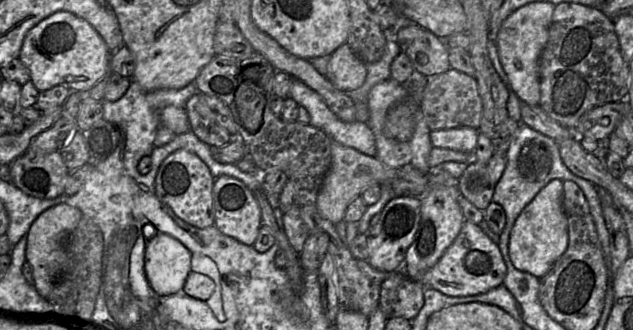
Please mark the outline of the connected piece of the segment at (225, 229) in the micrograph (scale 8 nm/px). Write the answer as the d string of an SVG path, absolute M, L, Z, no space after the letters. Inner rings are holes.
M221 175L213 184L214 225L223 234L253 246L262 226L254 193L240 180Z

